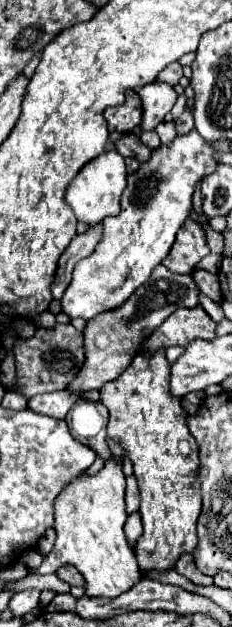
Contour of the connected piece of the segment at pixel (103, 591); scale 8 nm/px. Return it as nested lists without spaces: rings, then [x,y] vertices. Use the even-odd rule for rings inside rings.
[[[110,459],[110,463],[106,463],[96,475],[82,475],[68,483],[54,503],[54,547],[44,557],[42,565],[34,571],[30,569],[30,573],[54,573],[62,565],[74,565],[86,581],[84,591],[88,597],[114,599],[132,589],[142,579],[142,573],[134,549],[124,535],[124,523],[128,517],[124,487],[126,477],[122,473],[122,463],[116,463],[114,459]]]

